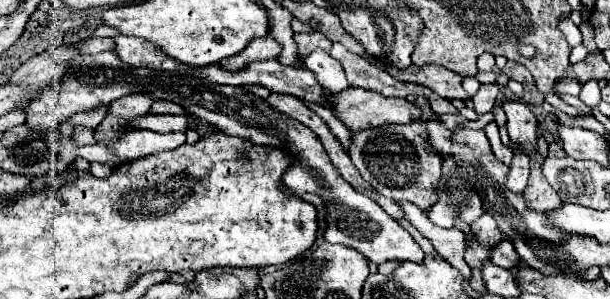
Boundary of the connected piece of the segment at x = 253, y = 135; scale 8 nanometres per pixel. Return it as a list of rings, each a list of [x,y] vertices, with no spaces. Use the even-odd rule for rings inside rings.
[[[101,52],[95,56],[77,56],[63,76],[63,86],[59,92],[43,92],[37,100],[27,106],[27,124],[31,128],[41,126],[41,130],[59,130],[61,122],[77,112],[91,112],[99,106],[109,106],[113,100],[119,100],[129,94],[149,94],[155,100],[169,100],[183,106],[189,114],[199,116],[197,120],[189,120],[189,114],[181,116],[153,116],[145,114],[137,120],[137,128],[147,128],[153,132],[187,132],[195,128],[199,136],[211,136],[217,128],[229,136],[237,136],[249,140],[257,146],[273,146],[281,148],[289,158],[291,166],[283,174],[281,192],[285,194],[317,194],[323,198],[327,206],[327,230],[325,240],[331,244],[345,244],[349,248],[357,248],[371,262],[383,264],[391,260],[411,260],[421,262],[425,258],[419,244],[411,238],[407,230],[403,230],[379,204],[375,204],[369,196],[357,192],[349,182],[341,180],[337,168],[331,164],[321,140],[315,132],[305,128],[301,122],[269,108],[267,100],[253,96],[245,86],[221,86],[213,84],[189,74],[167,72],[167,70],[151,70],[151,68],[131,68],[127,66],[115,52]]]

